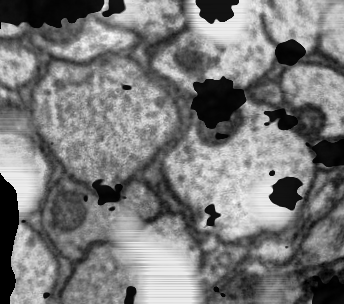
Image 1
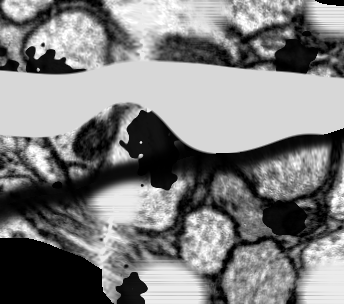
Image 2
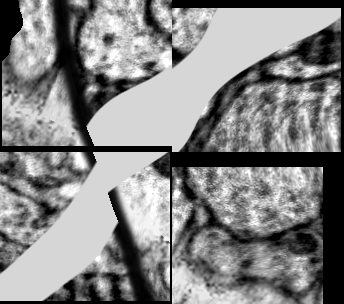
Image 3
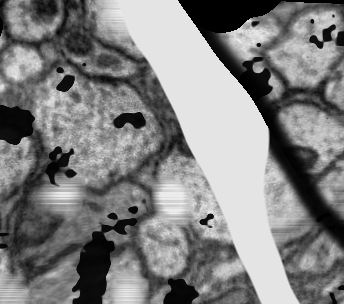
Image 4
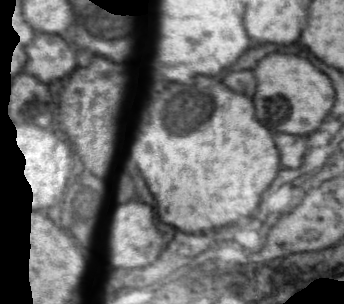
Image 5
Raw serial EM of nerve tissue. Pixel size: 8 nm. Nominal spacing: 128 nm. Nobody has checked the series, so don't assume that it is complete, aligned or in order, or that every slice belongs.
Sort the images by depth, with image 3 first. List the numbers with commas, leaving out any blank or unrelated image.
3, 5, 1, 2, 4

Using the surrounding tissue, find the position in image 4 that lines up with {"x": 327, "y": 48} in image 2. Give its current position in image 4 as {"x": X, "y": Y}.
{"x": 63, "y": 50}

